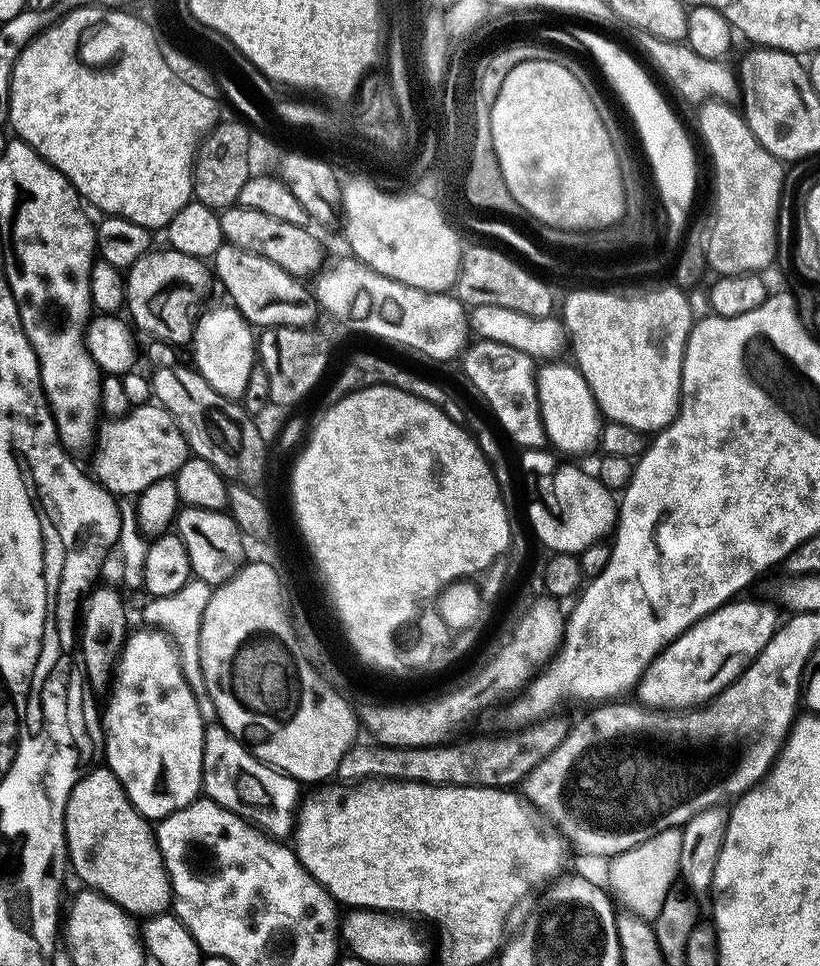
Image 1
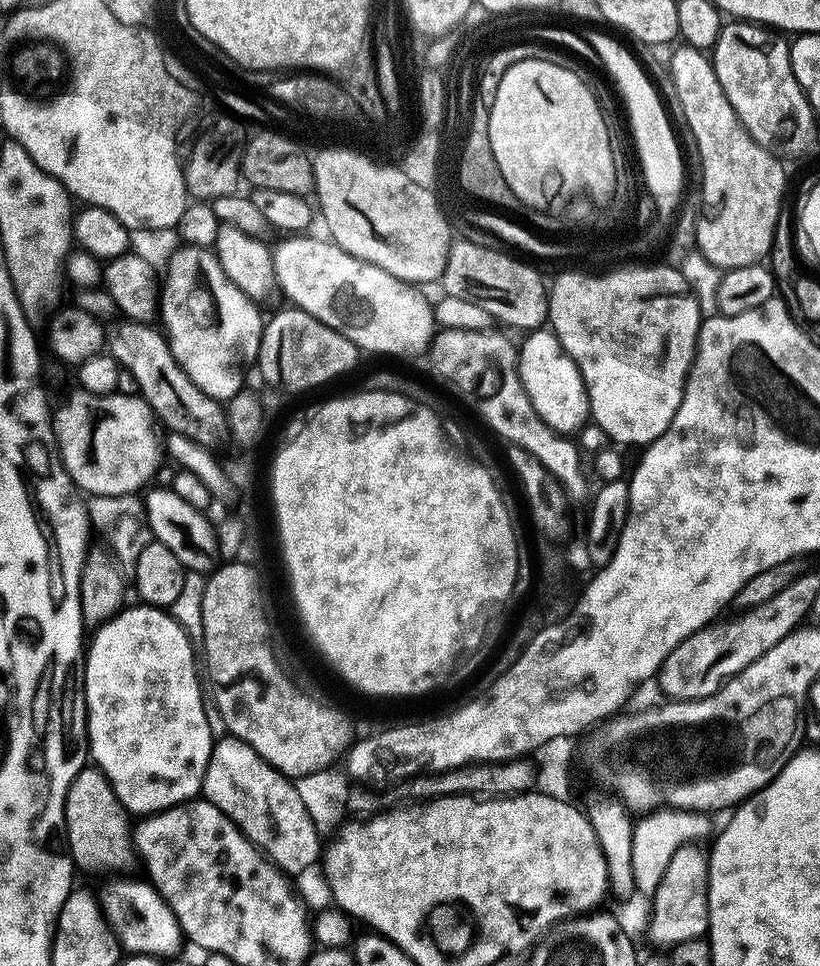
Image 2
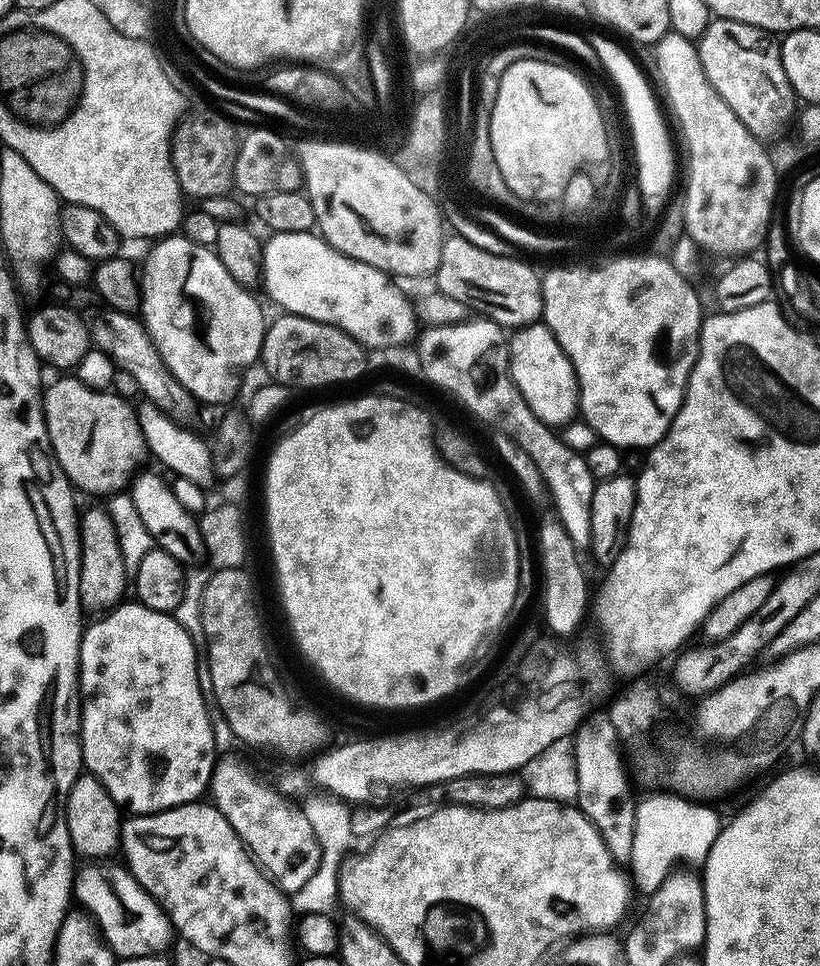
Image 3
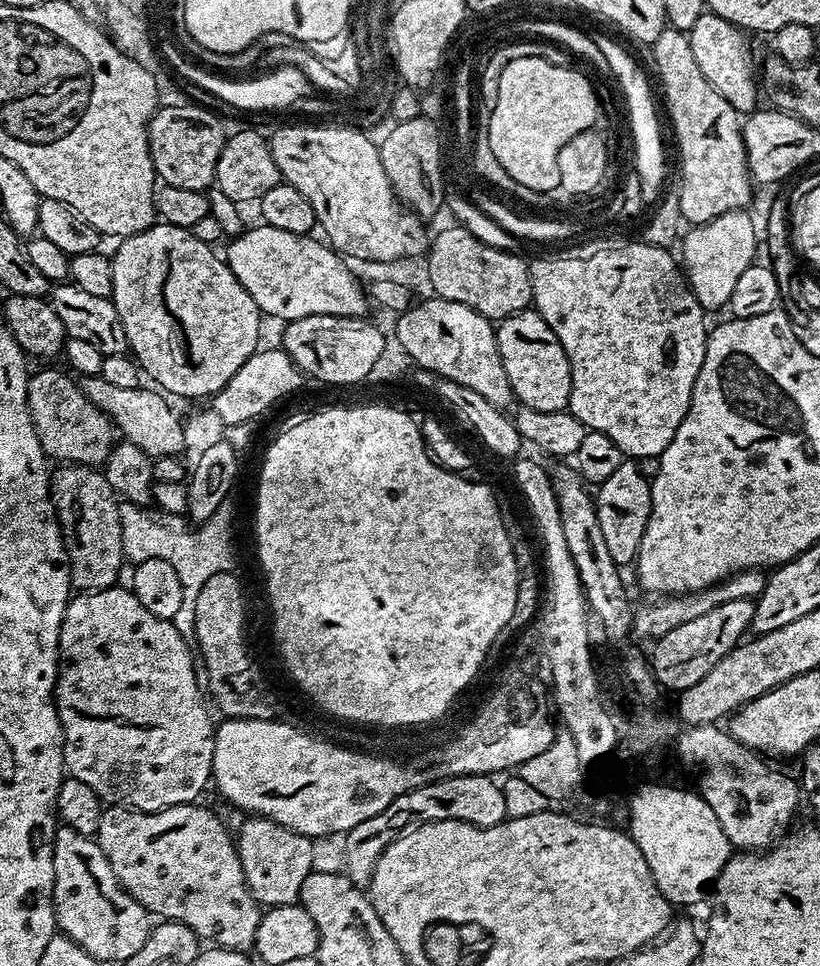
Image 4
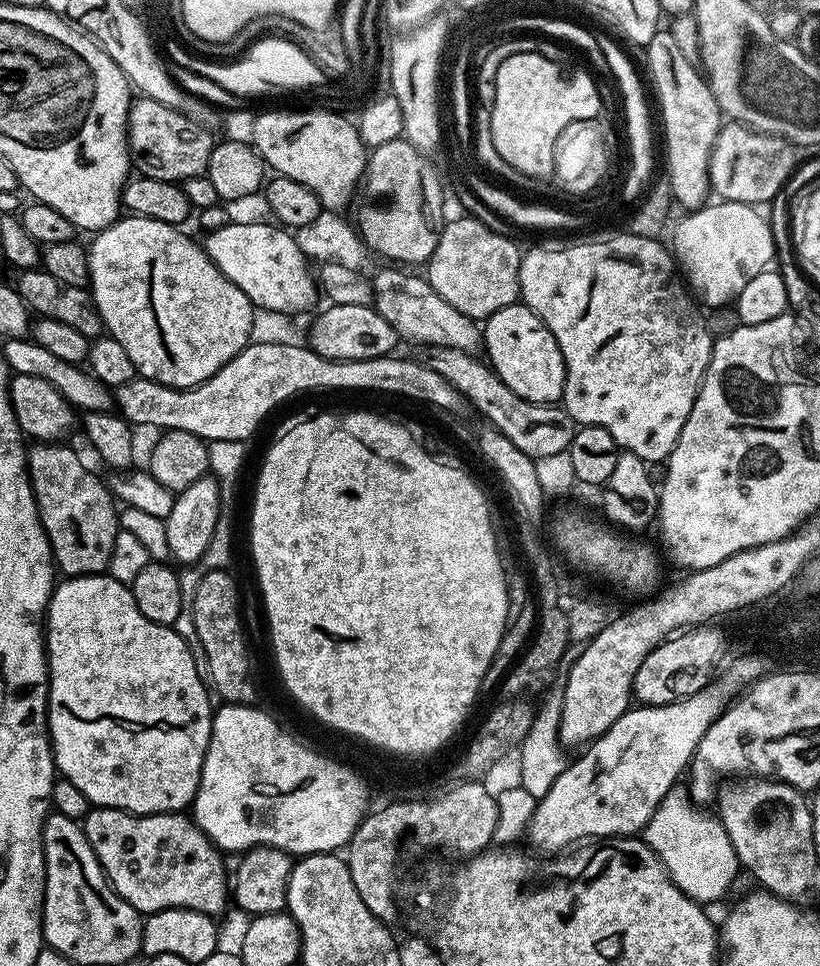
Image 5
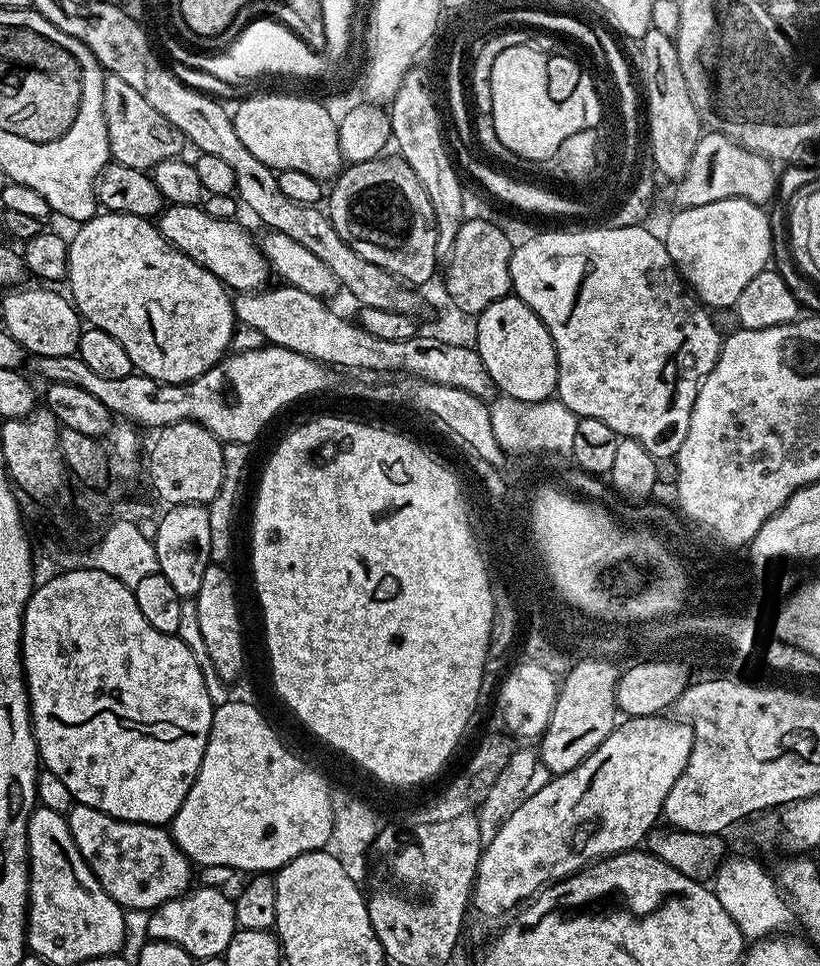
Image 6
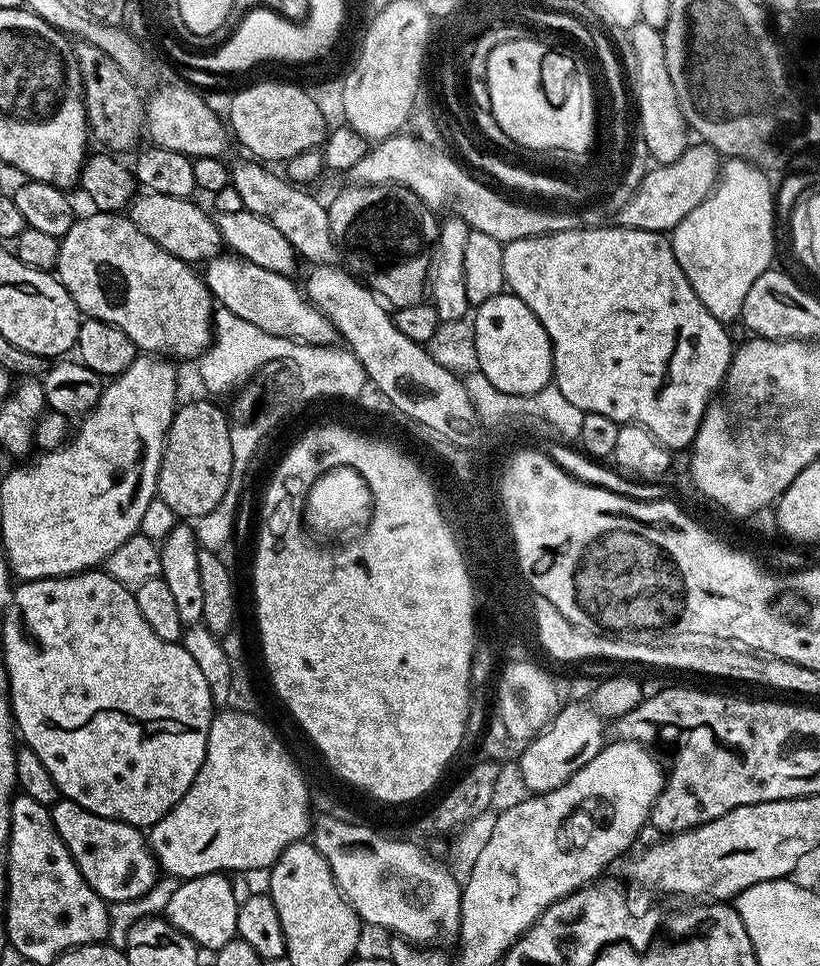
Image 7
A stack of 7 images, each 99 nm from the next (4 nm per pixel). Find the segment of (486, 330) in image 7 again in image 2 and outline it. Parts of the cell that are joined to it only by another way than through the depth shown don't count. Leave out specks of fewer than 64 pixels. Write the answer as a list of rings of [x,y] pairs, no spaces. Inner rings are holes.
[[[532,330],[518,348],[518,363],[520,366],[520,377],[522,386],[538,414],[556,432],[561,434],[576,434],[585,424],[589,423],[590,413],[588,411],[588,391],[584,388],[584,379],[578,370],[578,366],[566,354],[566,350],[560,344],[560,339],[551,330]]]

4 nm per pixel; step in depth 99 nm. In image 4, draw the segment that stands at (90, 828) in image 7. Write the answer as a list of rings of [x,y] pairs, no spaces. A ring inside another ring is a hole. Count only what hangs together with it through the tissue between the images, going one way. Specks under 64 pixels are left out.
[[[199,803],[175,804],[169,808],[163,808],[160,812],[137,812],[123,806],[108,806],[100,813],[100,831],[98,833],[98,843],[104,856],[110,862],[118,882],[137,900],[153,917],[163,918],[164,920],[177,920],[195,932],[201,941],[211,942],[221,948],[234,948],[237,950],[248,950],[256,943],[256,931],[260,925],[262,917],[262,905],[252,894],[251,888],[244,877],[240,853],[236,851],[236,842],[233,833],[228,833],[228,828],[211,812],[208,808],[199,808]]]

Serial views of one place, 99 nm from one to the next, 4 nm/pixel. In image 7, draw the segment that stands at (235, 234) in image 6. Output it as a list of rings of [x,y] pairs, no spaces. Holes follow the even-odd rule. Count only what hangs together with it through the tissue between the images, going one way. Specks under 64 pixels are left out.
[[[141,191],[133,199],[126,215],[146,238],[150,238],[162,250],[174,254],[174,258],[189,262],[207,262],[221,255],[222,241],[215,219],[196,208],[195,199],[171,197],[168,194]]]

